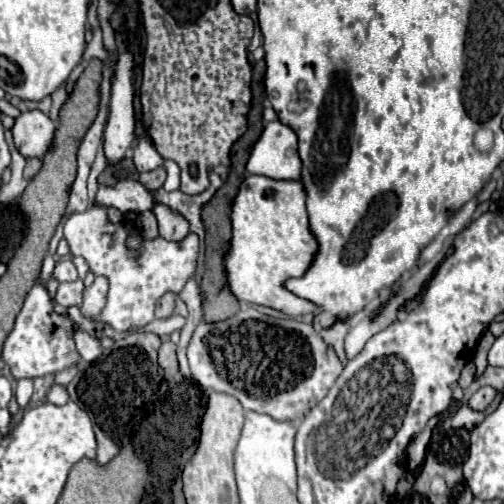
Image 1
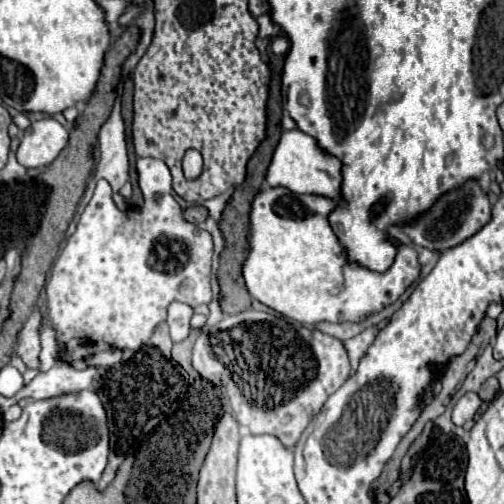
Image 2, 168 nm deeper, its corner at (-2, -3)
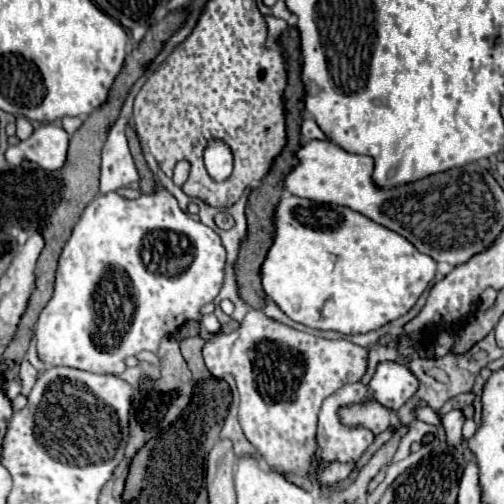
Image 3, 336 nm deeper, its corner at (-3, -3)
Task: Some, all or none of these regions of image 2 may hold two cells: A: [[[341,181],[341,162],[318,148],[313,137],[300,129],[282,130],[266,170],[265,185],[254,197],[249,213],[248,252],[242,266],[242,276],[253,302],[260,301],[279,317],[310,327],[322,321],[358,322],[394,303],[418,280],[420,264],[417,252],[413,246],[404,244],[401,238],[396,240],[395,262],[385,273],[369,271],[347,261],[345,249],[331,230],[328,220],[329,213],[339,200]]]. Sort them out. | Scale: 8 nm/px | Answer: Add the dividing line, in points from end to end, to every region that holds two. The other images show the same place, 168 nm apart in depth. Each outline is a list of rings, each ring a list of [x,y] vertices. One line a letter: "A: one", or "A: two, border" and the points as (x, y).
A: two, border (265, 185), (284, 187), (292, 192), (327, 196), (336, 201)

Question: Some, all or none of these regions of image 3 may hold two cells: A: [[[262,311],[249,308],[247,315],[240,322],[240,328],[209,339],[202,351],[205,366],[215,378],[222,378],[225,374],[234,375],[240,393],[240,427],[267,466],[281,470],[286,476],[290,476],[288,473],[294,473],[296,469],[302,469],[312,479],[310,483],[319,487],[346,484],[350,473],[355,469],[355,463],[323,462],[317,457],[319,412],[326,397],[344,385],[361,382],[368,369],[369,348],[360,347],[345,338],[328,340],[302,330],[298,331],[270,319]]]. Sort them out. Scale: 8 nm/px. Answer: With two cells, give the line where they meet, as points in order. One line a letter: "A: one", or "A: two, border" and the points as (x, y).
A: one

